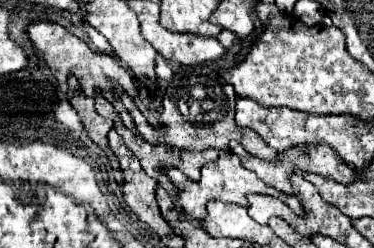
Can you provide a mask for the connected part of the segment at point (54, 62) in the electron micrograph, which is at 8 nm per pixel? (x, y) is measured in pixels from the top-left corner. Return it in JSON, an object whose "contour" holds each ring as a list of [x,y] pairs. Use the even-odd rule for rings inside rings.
{"contour":[[[36,21],[32,25],[28,25],[28,37],[30,41],[36,45],[36,49],[42,53],[42,57],[46,59],[50,71],[54,73],[54,77],[58,79],[60,85],[66,83],[68,75],[76,75],[78,77],[78,83],[82,87],[84,94],[89,97],[94,97],[96,95],[96,89],[102,92],[102,95],[114,105],[115,110],[122,117],[124,125],[134,131],[134,121],[128,113],[128,109],[122,105],[122,101],[118,96],[118,81],[116,77],[122,77],[122,69],[120,65],[110,57],[110,55],[104,55],[104,53],[94,53],[84,41],[80,41],[76,35],[72,35],[70,31],[66,31],[64,27],[56,25],[56,23],[50,23],[50,21]]]}

